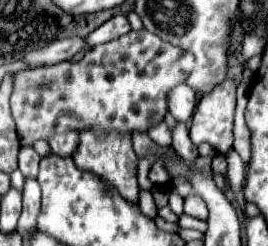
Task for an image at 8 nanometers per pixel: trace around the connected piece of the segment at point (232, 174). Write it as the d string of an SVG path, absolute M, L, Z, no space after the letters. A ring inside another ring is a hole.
M234 148L228 150L226 154L226 160L228 160L228 172L226 172L226 178L228 178L228 186L238 192L244 184L244 176L246 176L246 166L242 162L242 158L238 156L238 152Z

